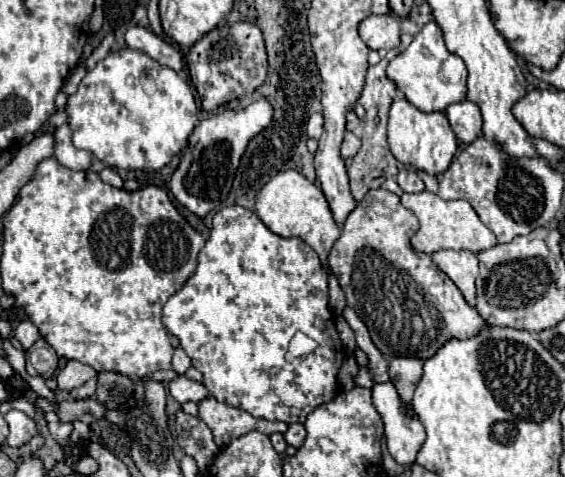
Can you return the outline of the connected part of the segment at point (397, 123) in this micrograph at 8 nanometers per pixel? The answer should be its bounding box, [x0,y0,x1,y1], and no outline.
[388,98,458,174]

